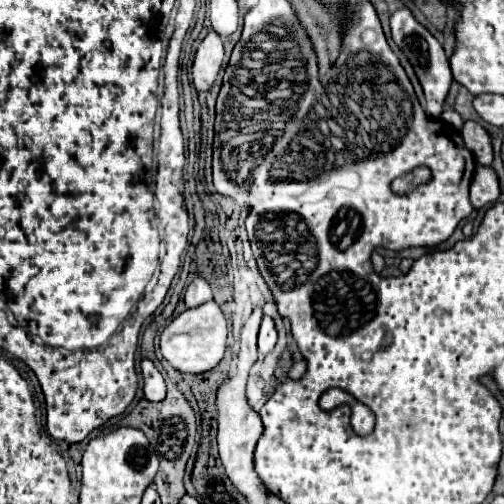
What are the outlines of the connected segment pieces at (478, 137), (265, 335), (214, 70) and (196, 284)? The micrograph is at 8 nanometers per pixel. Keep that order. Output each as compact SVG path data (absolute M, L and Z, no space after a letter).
M465 122L461 134L463 134L466 148L473 152L475 162L478 165L481 164L481 166L491 166L493 148L491 148L489 134L477 122Z
M263 316L261 322L261 330L259 330L259 352L267 354L275 348L277 344L277 330L275 330L275 322L269 316Z
M209 32L205 40L199 44L195 62L193 62L193 84L199 92L211 90L217 80L219 68L223 62L223 42L215 32Z
M197 276L197 278L187 286L187 292L185 292L185 298L183 298L183 300L185 300L185 306L187 306L187 308L195 308L195 306L201 306L201 304L213 300L213 294L211 294L209 284L207 284L201 276Z

